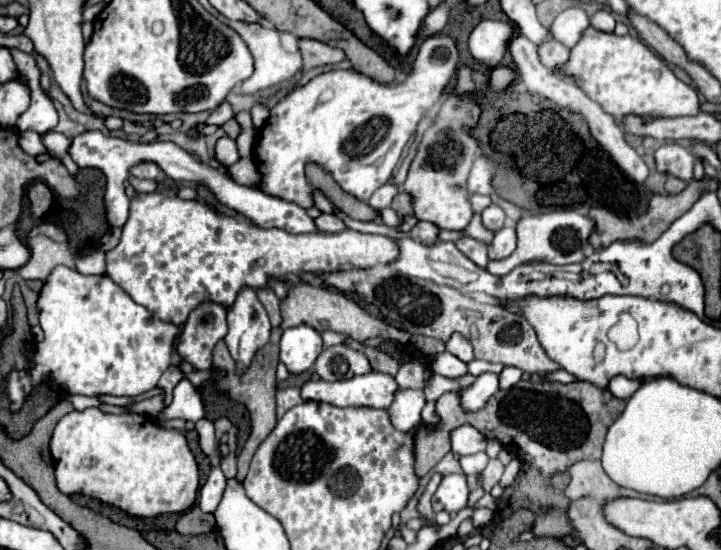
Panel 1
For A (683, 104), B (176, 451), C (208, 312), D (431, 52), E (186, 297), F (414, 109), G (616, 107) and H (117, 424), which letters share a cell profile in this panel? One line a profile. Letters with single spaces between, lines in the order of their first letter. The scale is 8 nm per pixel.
A G
B H
C
D F
E

